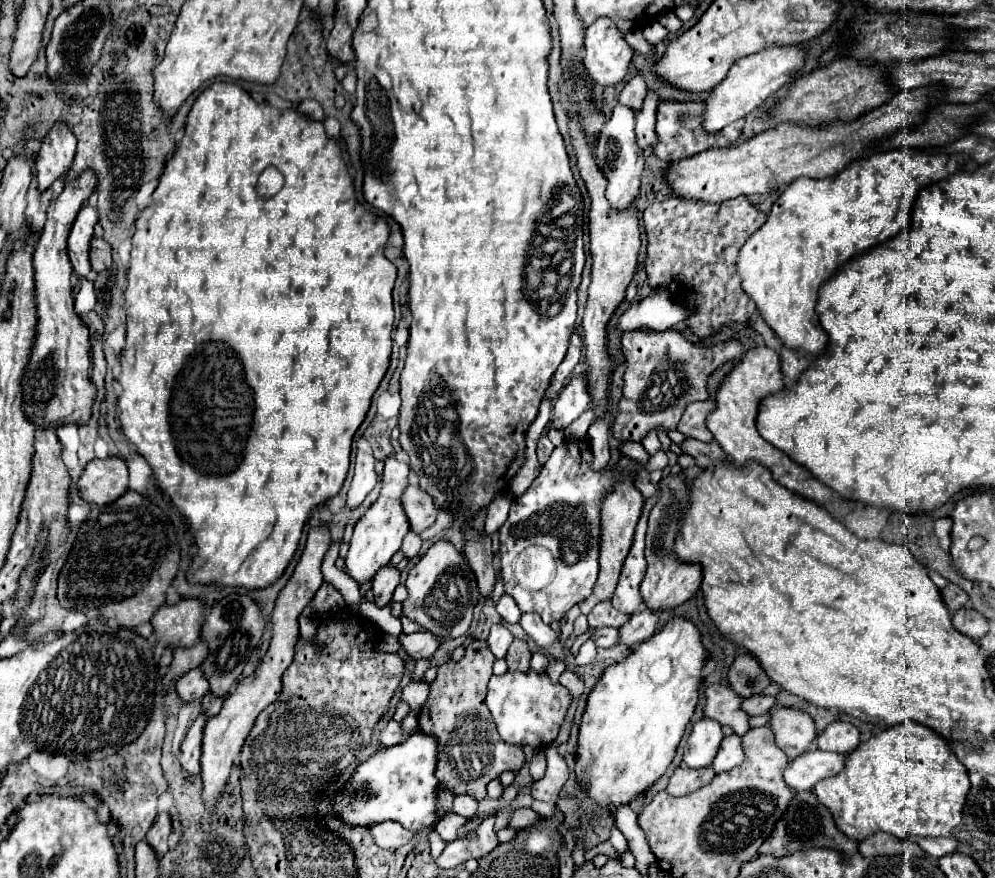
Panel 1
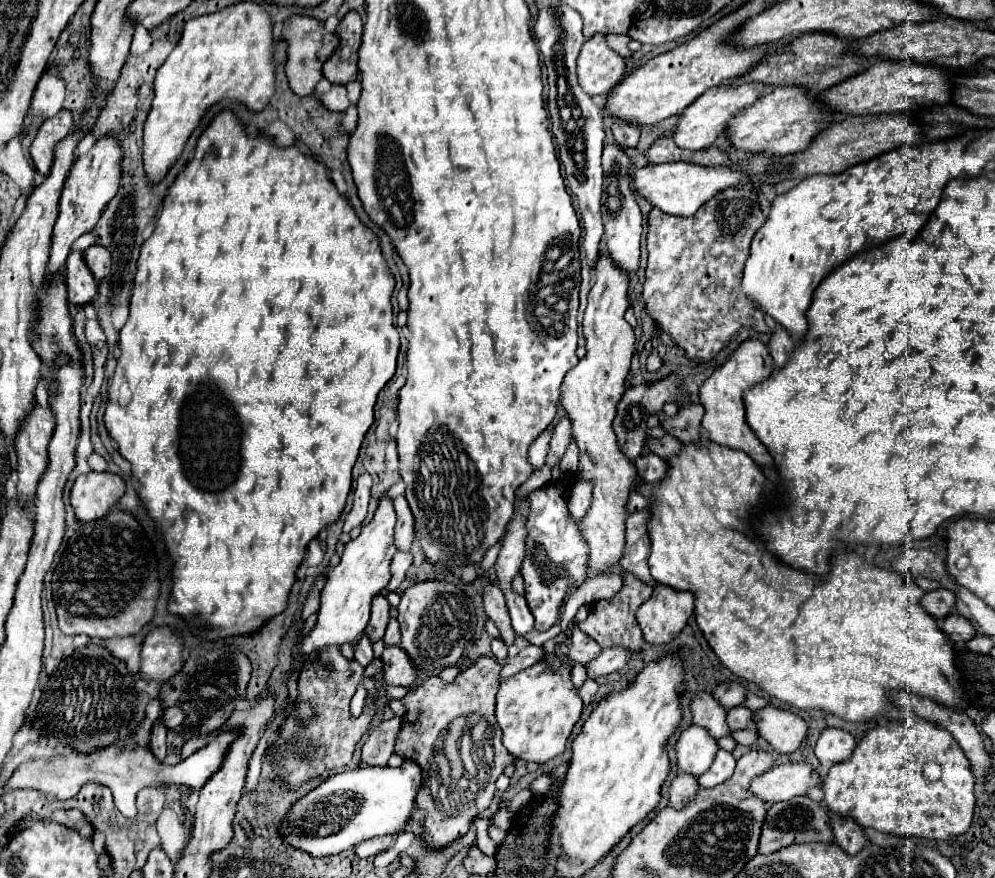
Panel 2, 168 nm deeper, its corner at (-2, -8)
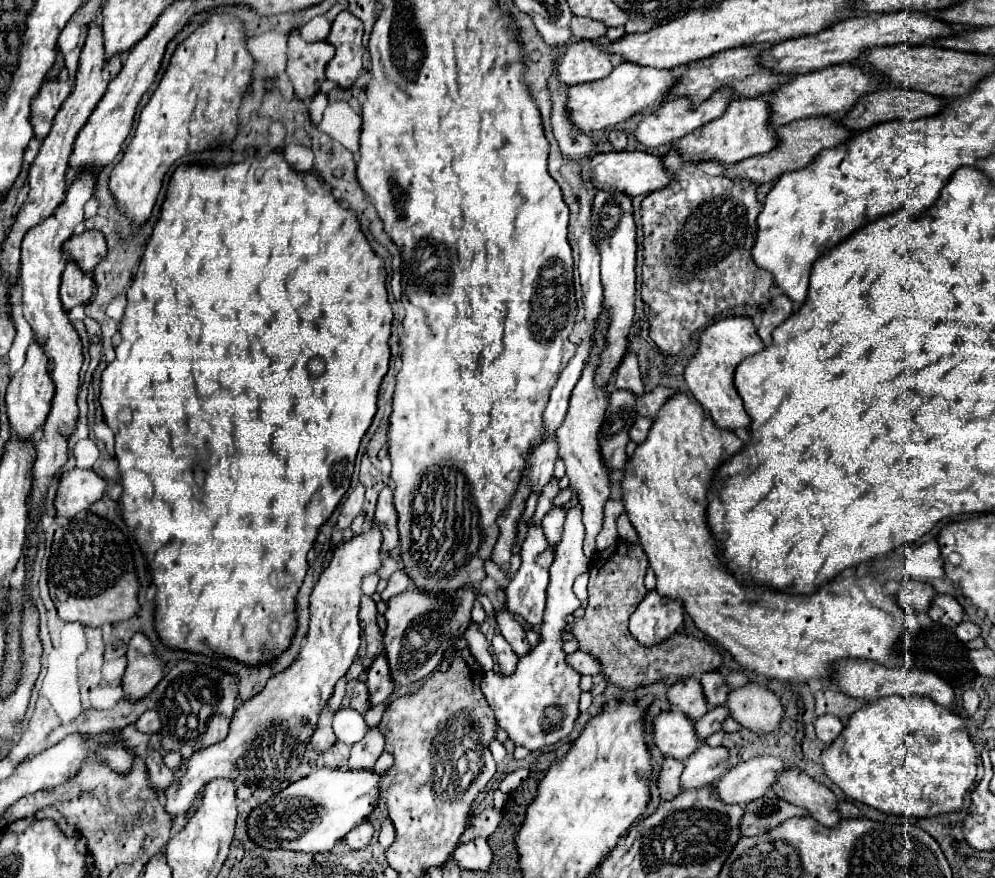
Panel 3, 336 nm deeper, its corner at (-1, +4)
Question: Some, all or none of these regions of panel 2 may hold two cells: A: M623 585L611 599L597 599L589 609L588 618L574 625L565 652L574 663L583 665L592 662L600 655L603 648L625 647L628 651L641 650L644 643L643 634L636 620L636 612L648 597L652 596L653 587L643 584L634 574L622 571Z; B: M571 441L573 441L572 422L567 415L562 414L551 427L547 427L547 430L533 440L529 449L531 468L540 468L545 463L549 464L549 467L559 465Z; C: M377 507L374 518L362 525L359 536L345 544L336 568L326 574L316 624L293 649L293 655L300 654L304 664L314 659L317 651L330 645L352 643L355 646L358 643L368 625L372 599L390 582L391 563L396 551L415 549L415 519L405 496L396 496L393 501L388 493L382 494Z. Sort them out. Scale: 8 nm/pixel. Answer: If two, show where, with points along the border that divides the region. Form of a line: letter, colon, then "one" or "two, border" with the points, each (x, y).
A: two, border (577, 624), (589, 635), (602, 649)
B: two, border (552, 426), (545, 456), (546, 462)
C: two, border (393, 501), (392, 507), (396, 517), (393, 530), (393, 544), (397, 550)

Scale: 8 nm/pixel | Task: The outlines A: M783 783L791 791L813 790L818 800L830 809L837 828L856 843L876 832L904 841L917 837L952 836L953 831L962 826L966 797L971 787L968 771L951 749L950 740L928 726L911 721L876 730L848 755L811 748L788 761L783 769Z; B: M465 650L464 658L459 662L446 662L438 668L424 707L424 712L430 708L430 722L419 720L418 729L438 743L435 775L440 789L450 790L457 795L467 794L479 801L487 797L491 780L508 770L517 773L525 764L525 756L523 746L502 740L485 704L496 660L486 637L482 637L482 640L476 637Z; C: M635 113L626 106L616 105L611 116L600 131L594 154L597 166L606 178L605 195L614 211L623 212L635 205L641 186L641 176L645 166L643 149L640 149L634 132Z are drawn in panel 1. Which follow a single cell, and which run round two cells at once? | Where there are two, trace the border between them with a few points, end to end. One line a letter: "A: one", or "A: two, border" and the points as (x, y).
A: two, border (845, 755), (842, 767), (834, 775), (820, 779), (813, 786), (813, 789)
B: one
C: one

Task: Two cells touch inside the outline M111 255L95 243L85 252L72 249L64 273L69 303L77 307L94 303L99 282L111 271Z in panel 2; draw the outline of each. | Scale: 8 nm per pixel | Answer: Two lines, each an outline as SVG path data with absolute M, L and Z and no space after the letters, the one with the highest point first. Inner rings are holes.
M95 243L94 246L91 245L83 253L88 269L90 269L97 282L102 281L105 276L109 275L112 258L104 246L99 246L98 243Z
M71 250L66 262L64 279L69 303L77 307L94 303L99 282L94 279L94 275L88 269L84 253L80 250Z

